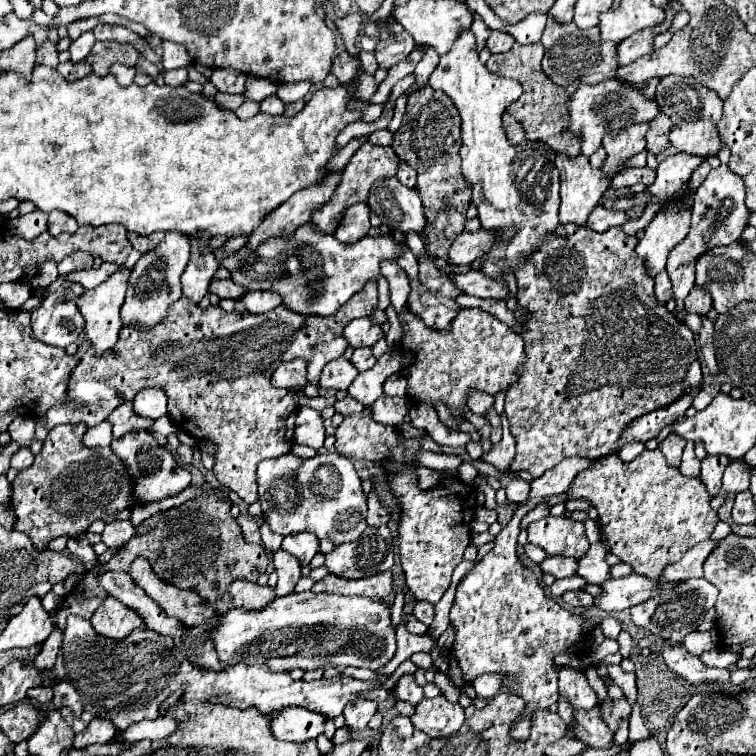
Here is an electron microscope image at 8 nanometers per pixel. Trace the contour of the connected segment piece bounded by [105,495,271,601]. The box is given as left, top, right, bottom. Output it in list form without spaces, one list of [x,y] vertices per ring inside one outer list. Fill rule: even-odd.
[[[203,495],[199,499],[191,499],[179,507],[169,509],[167,519],[163,519],[155,529],[151,529],[145,535],[135,535],[129,539],[129,543],[105,565],[111,571],[127,571],[131,561],[135,557],[145,557],[153,571],[165,579],[167,583],[173,583],[179,589],[193,589],[207,601],[215,601],[225,593],[225,589],[235,581],[235,579],[247,579],[247,581],[257,581],[257,577],[269,567],[271,557],[261,545],[247,543],[239,523],[231,517],[229,513],[231,501],[221,501],[213,495]]]

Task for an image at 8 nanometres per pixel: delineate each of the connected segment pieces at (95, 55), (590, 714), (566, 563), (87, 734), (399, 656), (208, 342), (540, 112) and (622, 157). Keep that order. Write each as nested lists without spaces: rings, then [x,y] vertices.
[[[97,41],[85,61],[93,67],[95,75],[107,75],[113,63],[123,63],[127,67],[133,67],[137,61],[137,51],[131,43]]]
[[[593,707],[589,711],[575,711],[575,739],[581,739],[583,743],[591,747],[609,749],[613,745],[613,731],[603,721],[599,707]]]
[[[547,557],[541,563],[543,573],[551,573],[555,579],[565,579],[565,577],[573,577],[577,573],[577,559],[573,557]]]
[[[93,719],[83,733],[75,735],[75,741],[73,745],[77,749],[85,749],[87,745],[93,745],[93,743],[107,743],[115,737],[115,727],[111,725],[109,719]]]
[[[413,599],[408,604],[404,605],[402,619],[396,630],[397,650],[393,659],[385,667],[378,669],[378,674],[391,676],[398,666],[407,660],[413,653],[424,652],[429,653],[434,647],[435,641],[428,634],[424,636],[414,635],[409,633],[405,628],[405,617],[413,614],[413,607],[416,599]]]
[[[380,273],[379,277],[376,279],[376,283],[375,281],[369,281],[369,285],[365,285],[365,289],[361,289],[361,293],[355,293],[355,295],[351,297],[351,301],[347,301],[333,317],[303,317],[303,315],[291,313],[291,311],[289,311],[287,307],[283,307],[283,305],[279,305],[277,309],[273,309],[273,311],[269,311],[269,313],[265,313],[265,315],[251,315],[251,313],[247,313],[247,311],[245,311],[245,313],[235,313],[235,311],[233,311],[233,313],[225,313],[225,311],[221,311],[219,307],[213,307],[213,305],[211,305],[209,309],[201,309],[199,305],[195,305],[195,303],[187,301],[185,297],[181,297],[181,301],[177,301],[177,303],[169,309],[169,315],[165,317],[165,321],[161,321],[161,325],[155,325],[153,329],[143,329],[143,331],[133,331],[133,329],[125,329],[125,327],[123,327],[121,333],[119,333],[119,341],[115,343],[113,349],[105,351],[101,357],[93,357],[93,351],[87,351],[87,353],[81,357],[79,365],[73,369],[71,377],[69,377],[69,383],[67,383],[67,401],[61,403],[61,405],[53,405],[53,409],[49,409],[49,413],[45,413],[45,417],[37,417],[37,421],[35,421],[35,441],[43,441],[55,425],[63,425],[63,423],[85,423],[87,427],[93,427],[93,425],[101,423],[101,421],[103,421],[119,403],[131,401],[133,395],[139,393],[141,389],[145,389],[145,387],[161,387],[161,389],[167,393],[167,399],[169,399],[169,405],[167,405],[167,411],[169,411],[169,413],[167,413],[167,415],[169,415],[169,419],[173,421],[173,425],[177,425],[177,429],[189,433],[189,435],[195,437],[195,439],[215,443],[215,445],[217,445],[217,453],[215,453],[217,463],[215,463],[215,467],[213,467],[215,477],[219,479],[219,483],[221,483],[223,487],[227,487],[229,491],[237,493],[237,497],[241,497],[245,503],[253,503],[253,501],[257,501],[257,483],[255,483],[255,469],[257,469],[257,463],[263,461],[263,459],[273,459],[273,457],[285,455],[285,453],[291,449],[291,445],[293,445],[295,417],[297,417],[297,411],[299,411],[299,407],[295,405],[295,401],[293,401],[293,397],[291,397],[291,391],[287,391],[287,389],[275,389],[275,387],[269,385],[271,373],[277,369],[279,363],[289,361],[289,359],[295,359],[295,357],[301,357],[301,359],[305,359],[307,365],[309,365],[309,367],[307,367],[307,379],[309,379],[309,383],[317,385],[317,383],[319,383],[321,369],[323,369],[329,361],[339,359],[339,357],[343,355],[343,351],[347,349],[347,341],[341,337],[343,327],[345,327],[349,321],[353,321],[353,319],[369,317],[369,315],[371,315],[373,307],[377,305],[377,288],[378,307],[381,310],[386,311],[391,303],[389,286],[385,277]]]
[[[515,43],[511,47],[511,51],[507,51],[507,53],[491,55],[487,61],[487,67],[495,75],[503,75],[503,77],[509,77],[509,79],[515,79],[521,83],[523,95],[519,97],[519,101],[509,105],[507,113],[513,115],[523,125],[525,137],[547,143],[557,155],[567,155],[569,159],[573,159],[579,155],[579,139],[567,131],[565,101],[569,99],[569,95],[565,93],[565,89],[561,89],[559,85],[553,85],[545,77],[543,69],[541,69],[541,57],[543,57],[541,43],[533,43],[533,45]]]
[[[649,123],[629,125],[619,135],[607,135],[603,139],[603,149],[607,151],[607,159],[603,161],[601,171],[611,179],[617,173],[623,173],[627,167],[625,163],[645,149],[645,133]]]

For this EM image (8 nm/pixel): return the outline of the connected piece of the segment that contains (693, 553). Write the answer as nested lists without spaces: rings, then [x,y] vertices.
[[[713,539],[701,541],[701,545],[691,547],[689,553],[685,553],[685,557],[679,563],[669,565],[669,569],[665,569],[665,573],[661,575],[661,581],[683,581],[691,577],[701,577],[703,561],[709,557],[709,553],[715,547],[717,547],[717,541]]]

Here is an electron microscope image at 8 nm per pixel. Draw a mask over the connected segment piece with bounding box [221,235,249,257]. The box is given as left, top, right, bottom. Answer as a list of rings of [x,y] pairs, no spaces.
[[[241,235],[241,237],[231,237],[231,239],[229,239],[229,241],[227,241],[227,243],[225,243],[223,247],[221,247],[221,251],[223,251],[223,253],[225,253],[227,257],[229,257],[231,253],[237,253],[237,251],[239,251],[239,249],[241,249],[241,247],[245,245],[247,237],[249,237],[249,235]]]

